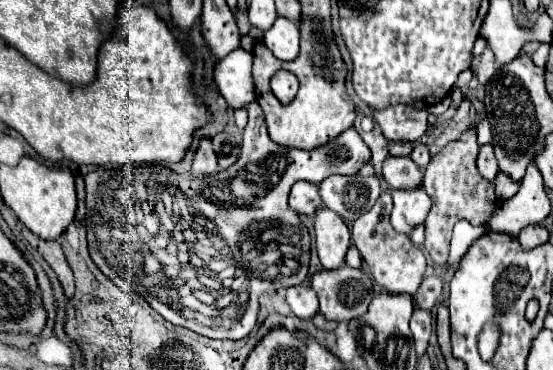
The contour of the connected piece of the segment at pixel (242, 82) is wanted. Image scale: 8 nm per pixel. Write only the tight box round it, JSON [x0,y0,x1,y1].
[214,47,254,109]

